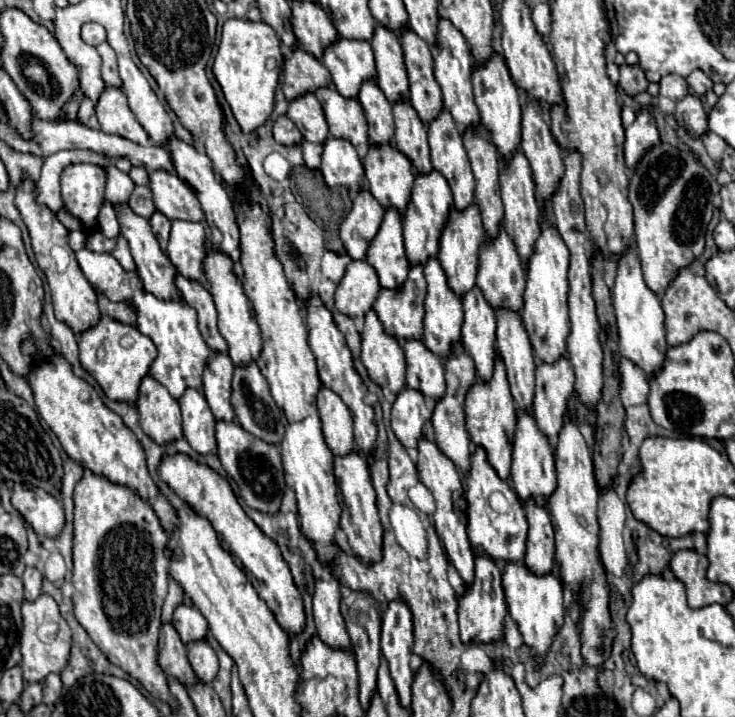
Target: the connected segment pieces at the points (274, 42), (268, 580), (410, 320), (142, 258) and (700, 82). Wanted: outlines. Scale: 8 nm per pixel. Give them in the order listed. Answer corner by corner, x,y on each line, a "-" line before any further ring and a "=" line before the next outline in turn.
226,20
222,30
220,48
214,60
214,76
222,86
226,102
232,108
244,134
250,134
266,122
274,108
274,90
278,86
284,56
280,52
280,40
276,32
264,22
252,20
=
186,454
162,458
158,474
198,516
204,516
212,524
218,538
222,540
222,548
232,556
234,564
246,572
260,598
274,612
278,624
288,634
300,634
306,626
306,614
302,606
302,594
298,594
298,588
294,586
290,568
286,566
286,562
282,562
278,546
274,546
274,542
270,542
270,538
266,538
266,534
262,534
262,530
258,530
258,526
246,516
228,480
216,474
212,468
196,464
=
410,266
408,278
398,288
382,288
374,310
384,322
384,328
390,336
404,338
422,338
422,316
424,316
424,296
426,296
426,278
424,266
=
118,206
116,208
118,214
118,222
120,222
120,232
124,234
124,238
130,244
134,262
136,262
136,270
138,276
142,278
142,284
146,286
146,290
150,290
150,294
154,294
156,298
170,298
170,300
180,300
180,292
176,288
176,274
178,270
174,270
174,264
170,262
170,258
166,256
166,252
158,246
158,240
154,238
150,224
146,218
136,216
128,206
=
694,70
686,80
688,80
688,84
694,88
696,94
704,94
706,90
712,88
712,80
710,80
706,74
702,74
702,70

